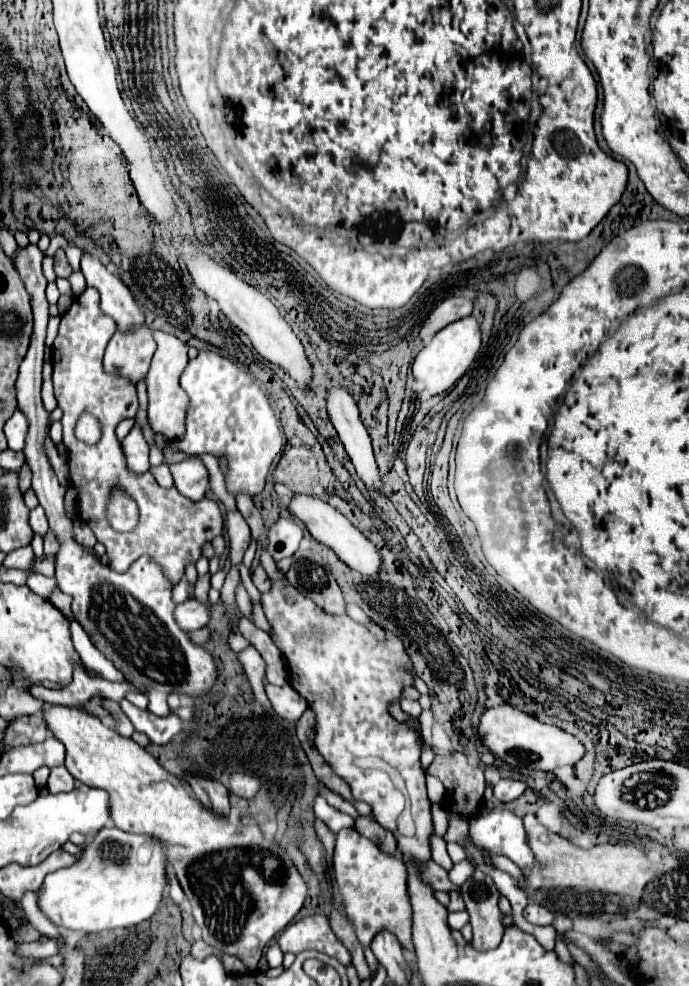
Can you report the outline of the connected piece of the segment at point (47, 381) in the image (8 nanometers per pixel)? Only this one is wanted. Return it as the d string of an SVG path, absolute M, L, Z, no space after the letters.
M44 365L44 385L42 385L42 401L44 401L44 409L48 411L48 415L56 409L56 397L52 393L52 367Z

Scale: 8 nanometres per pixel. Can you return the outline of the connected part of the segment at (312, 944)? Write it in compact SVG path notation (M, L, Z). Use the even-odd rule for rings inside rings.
M308 915L300 921L290 923L278 937L278 945L282 953L302 953L306 949L316 949L338 959L344 967L352 963L350 951L340 943L340 939L332 933L330 921L326 915Z

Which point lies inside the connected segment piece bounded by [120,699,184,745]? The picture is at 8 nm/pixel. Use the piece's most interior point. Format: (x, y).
(160, 730)

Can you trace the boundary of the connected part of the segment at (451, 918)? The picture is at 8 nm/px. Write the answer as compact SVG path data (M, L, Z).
M458 911L458 913L450 913L448 915L448 925L452 929L462 929L466 923L468 923L468 911Z

